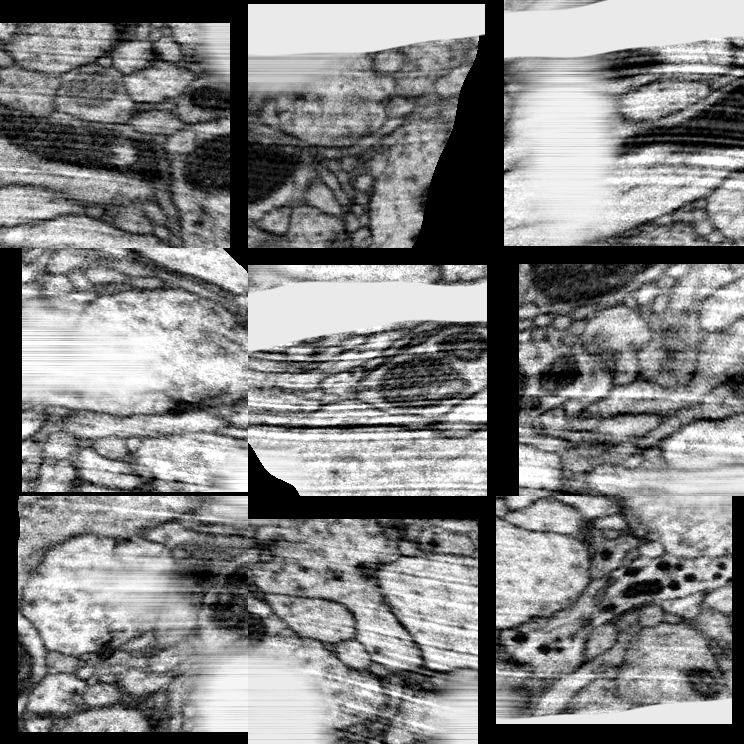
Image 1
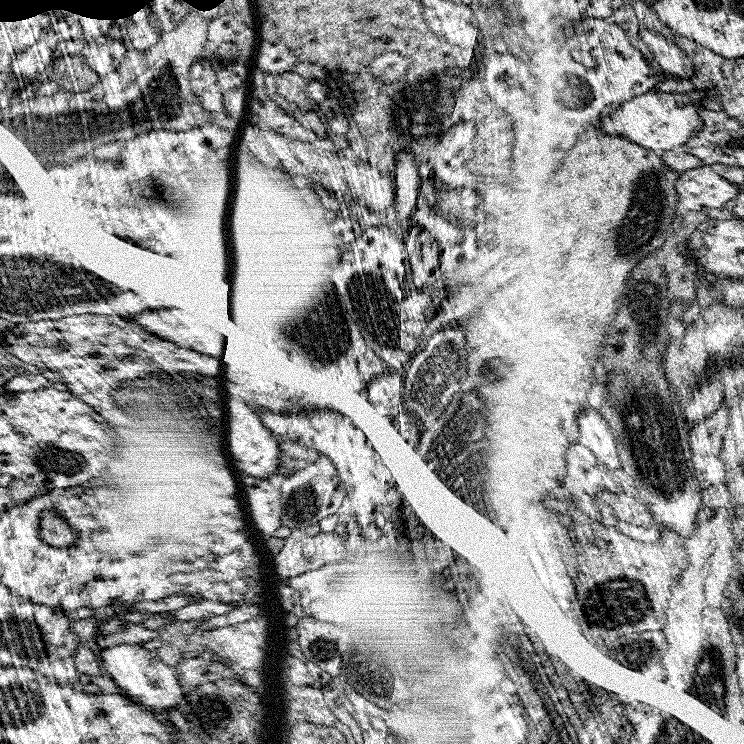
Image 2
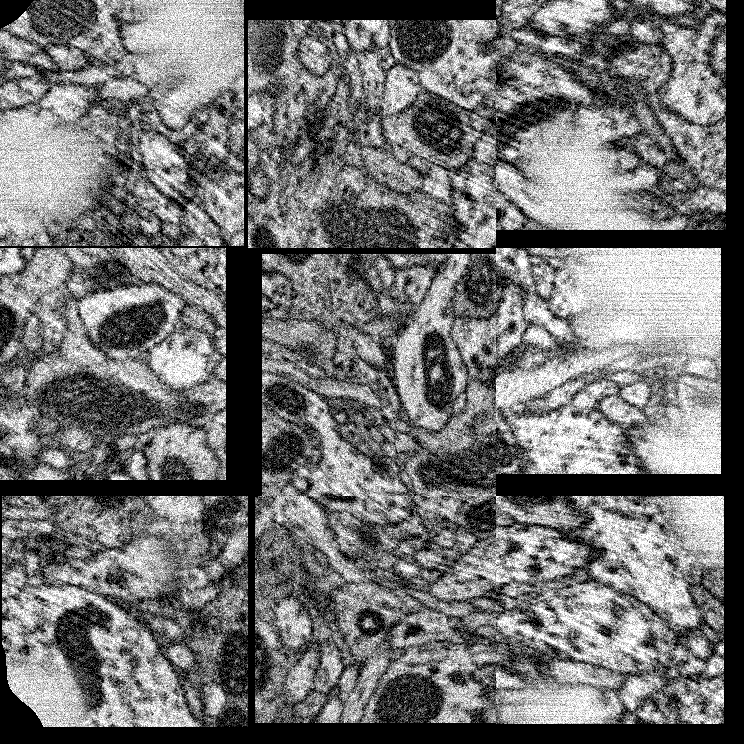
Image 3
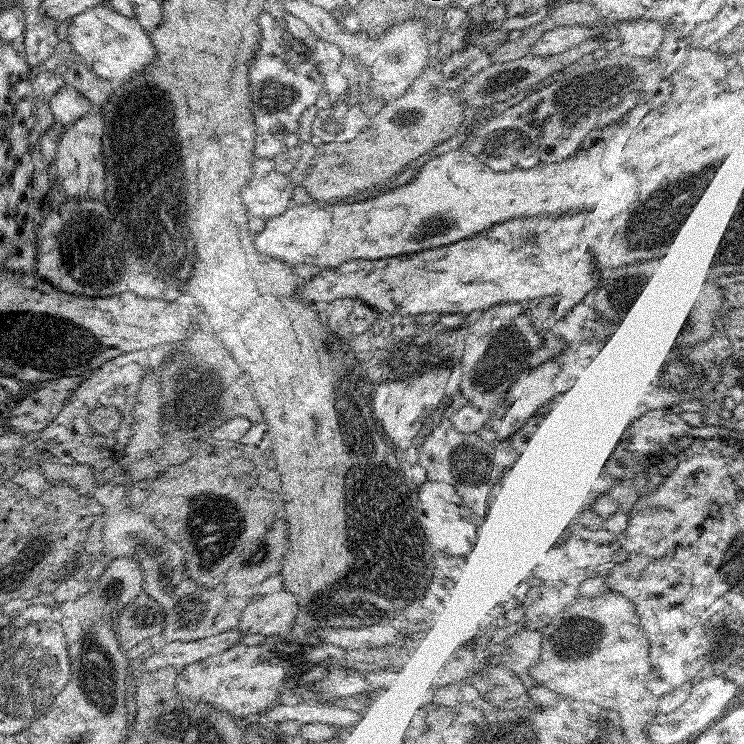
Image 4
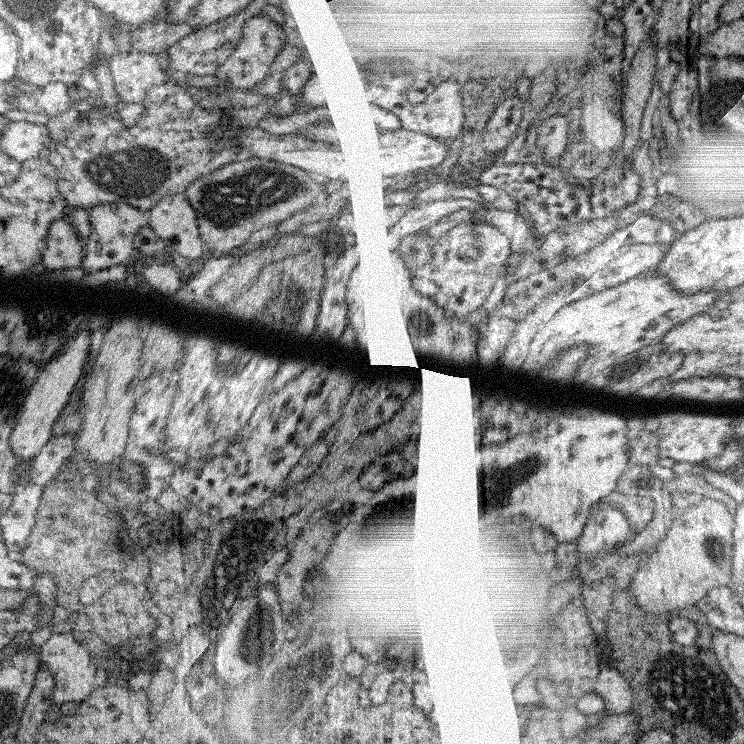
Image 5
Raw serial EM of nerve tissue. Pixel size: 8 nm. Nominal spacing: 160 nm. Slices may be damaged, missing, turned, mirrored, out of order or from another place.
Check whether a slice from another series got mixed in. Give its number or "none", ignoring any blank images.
1

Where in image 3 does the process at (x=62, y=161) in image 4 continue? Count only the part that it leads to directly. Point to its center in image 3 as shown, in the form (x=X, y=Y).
(x=399, y=87)

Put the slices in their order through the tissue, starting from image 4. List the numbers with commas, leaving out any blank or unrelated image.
4, 2, 5, 3

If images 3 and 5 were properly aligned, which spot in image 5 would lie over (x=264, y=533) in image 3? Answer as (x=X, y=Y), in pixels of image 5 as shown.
(x=595, y=611)

